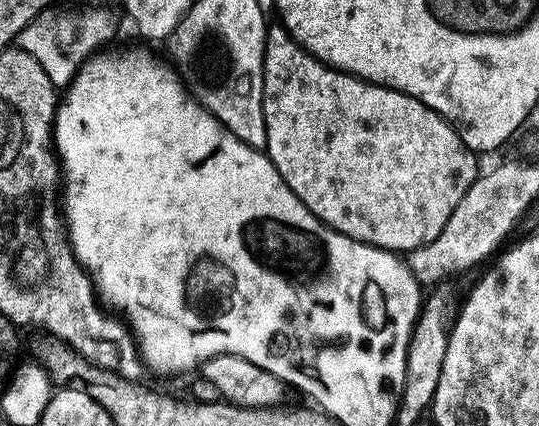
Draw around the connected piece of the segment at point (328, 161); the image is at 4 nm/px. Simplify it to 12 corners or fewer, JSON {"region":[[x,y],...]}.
{"region":[[281,24],[265,153],[325,226],[434,240],[477,177],[413,96]]}

